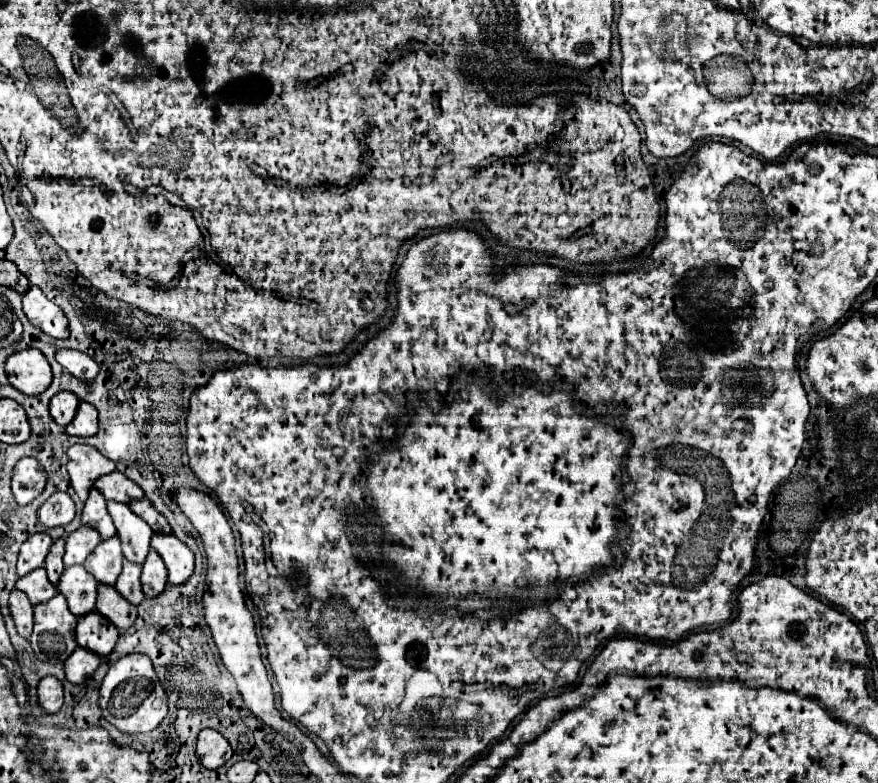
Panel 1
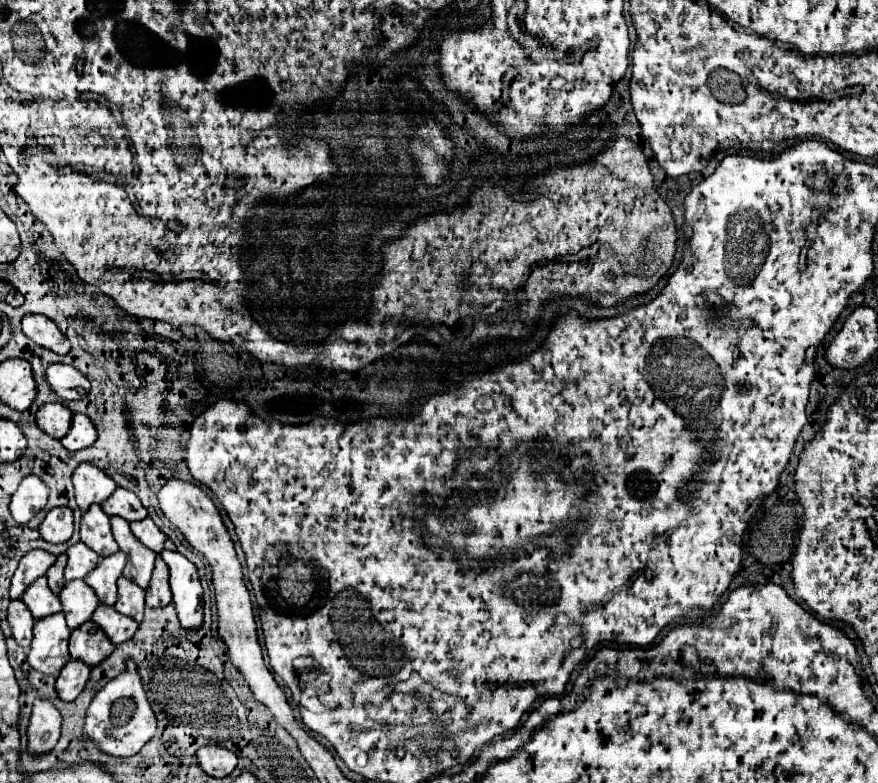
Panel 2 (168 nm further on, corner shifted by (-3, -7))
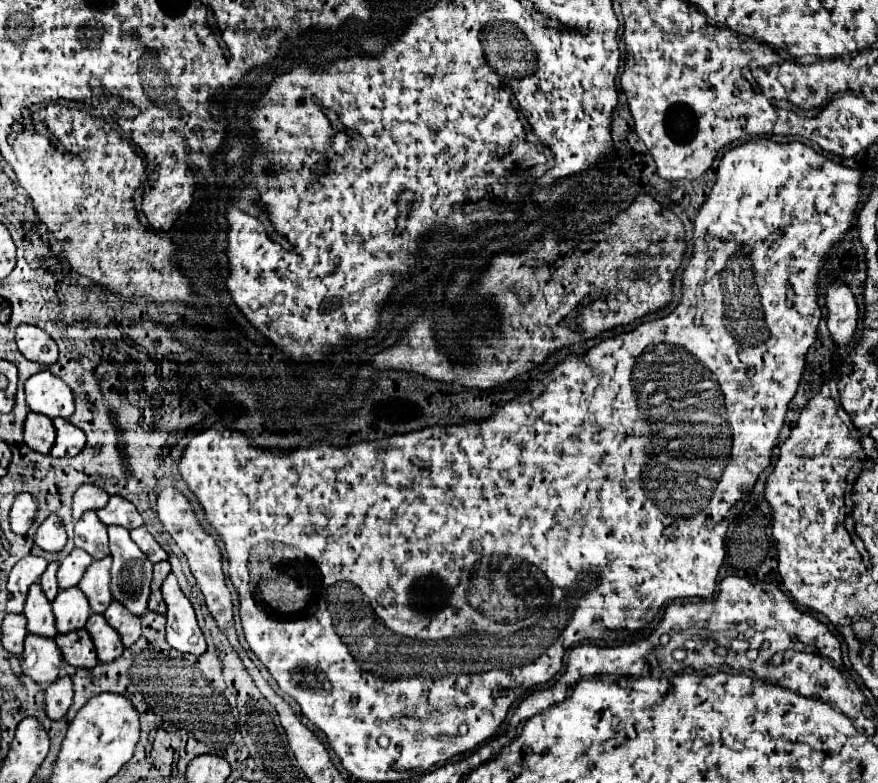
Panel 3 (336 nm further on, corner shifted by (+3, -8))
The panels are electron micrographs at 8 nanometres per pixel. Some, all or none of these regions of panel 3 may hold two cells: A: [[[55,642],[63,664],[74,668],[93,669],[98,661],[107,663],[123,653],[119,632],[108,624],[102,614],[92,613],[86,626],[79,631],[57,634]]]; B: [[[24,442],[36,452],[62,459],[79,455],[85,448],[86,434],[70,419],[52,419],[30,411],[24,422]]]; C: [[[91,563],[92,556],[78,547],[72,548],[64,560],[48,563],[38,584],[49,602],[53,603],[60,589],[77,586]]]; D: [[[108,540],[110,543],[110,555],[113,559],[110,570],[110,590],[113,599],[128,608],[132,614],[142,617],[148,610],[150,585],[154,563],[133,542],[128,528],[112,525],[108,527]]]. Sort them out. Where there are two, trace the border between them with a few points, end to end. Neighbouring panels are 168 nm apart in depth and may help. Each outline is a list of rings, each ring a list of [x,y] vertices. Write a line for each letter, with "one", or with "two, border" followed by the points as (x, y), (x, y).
A: two, border (85, 627), (93, 644), (98, 660)
B: two, border (53, 419), (52, 424), (54, 426), (55, 438), (49, 450), (50, 453)
C: two, border (60, 561), (55, 573), (57, 585), (60, 588)
D: one

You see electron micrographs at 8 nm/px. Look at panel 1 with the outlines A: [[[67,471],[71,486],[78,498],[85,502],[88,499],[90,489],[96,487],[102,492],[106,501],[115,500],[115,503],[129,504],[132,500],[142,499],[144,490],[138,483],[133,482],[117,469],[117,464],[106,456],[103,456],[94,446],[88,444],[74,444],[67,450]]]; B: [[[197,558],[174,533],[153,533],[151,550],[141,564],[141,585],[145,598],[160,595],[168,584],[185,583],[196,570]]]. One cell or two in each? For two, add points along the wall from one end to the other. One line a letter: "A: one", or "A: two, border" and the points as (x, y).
A: two, border (116, 470), (100, 475), (93, 482), (93, 486)
B: two, border (151, 549), (161, 557), (165, 565), (168, 583)

